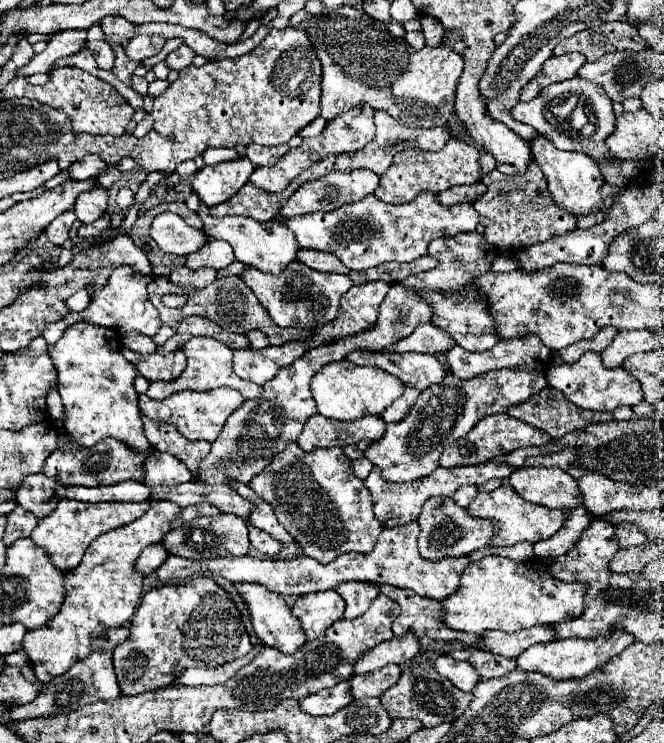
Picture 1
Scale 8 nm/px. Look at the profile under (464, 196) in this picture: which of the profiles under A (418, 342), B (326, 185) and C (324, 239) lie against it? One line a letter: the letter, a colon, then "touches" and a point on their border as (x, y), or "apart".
A: apart
B: apart
C: touches (452, 204)

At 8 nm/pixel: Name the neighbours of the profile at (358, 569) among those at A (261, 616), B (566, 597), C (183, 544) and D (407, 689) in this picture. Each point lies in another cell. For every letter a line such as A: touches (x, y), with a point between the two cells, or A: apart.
A: touches (263, 586)
B: touches (457, 585)
C: touches (206, 558)
D: apart

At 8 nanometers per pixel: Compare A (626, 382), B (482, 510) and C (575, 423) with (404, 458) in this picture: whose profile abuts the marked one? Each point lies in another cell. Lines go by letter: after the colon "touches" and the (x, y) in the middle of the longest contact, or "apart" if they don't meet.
A: touches (545, 378)
B: apart
C: touches (526, 400)

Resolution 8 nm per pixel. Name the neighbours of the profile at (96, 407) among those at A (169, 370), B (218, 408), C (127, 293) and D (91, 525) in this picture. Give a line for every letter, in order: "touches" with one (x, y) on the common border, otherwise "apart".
A: touches (130, 362)
B: touches (138, 406)
C: touches (89, 322)
D: apart

